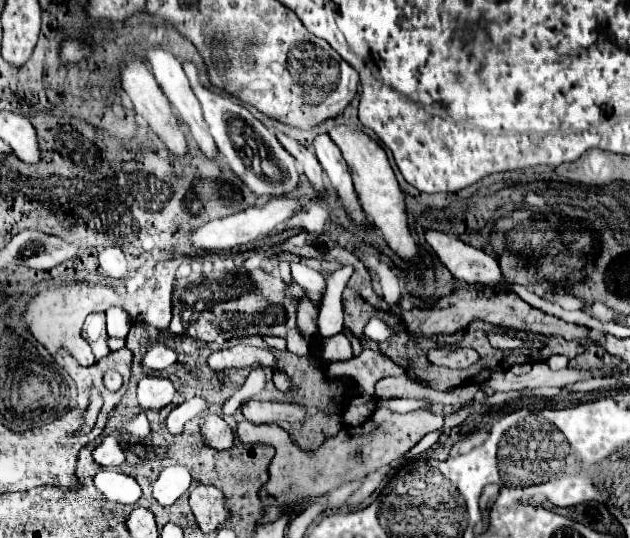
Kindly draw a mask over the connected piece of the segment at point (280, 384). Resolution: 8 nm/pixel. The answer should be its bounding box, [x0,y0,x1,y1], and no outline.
[274,367,292,393]

